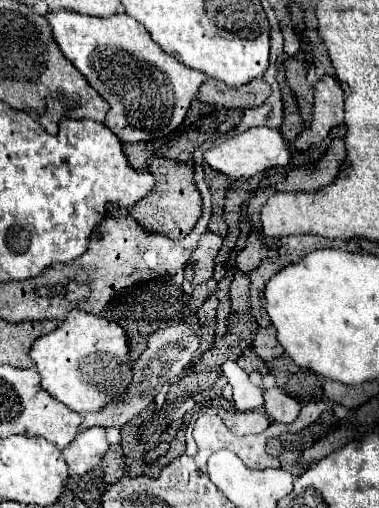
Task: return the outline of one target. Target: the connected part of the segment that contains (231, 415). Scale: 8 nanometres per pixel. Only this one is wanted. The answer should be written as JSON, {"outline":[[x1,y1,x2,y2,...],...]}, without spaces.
{"outline":[[219,411,221,419,225,421,225,425,229,427,231,433,235,435,249,435,249,433,261,433,267,429,269,425,269,419,267,415,263,413,255,413,255,411,247,411,247,413,241,413,241,411]]}

